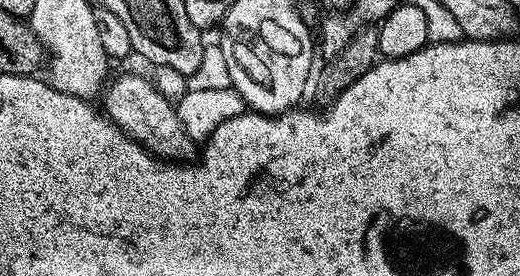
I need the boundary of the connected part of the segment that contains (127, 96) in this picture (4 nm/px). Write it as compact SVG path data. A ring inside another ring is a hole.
M119 74L114 78L115 75L102 91L101 106L107 117L112 118L132 140L164 160L187 160L196 153L197 142L186 134L174 101L170 102L153 83L139 74Z

